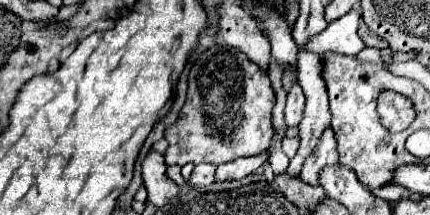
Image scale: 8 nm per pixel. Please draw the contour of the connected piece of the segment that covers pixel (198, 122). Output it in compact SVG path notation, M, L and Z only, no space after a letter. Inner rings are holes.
M214 45L202 51L194 59L188 75L186 103L176 123L164 131L168 141L164 161L168 165L222 165L238 157L250 157L266 151L274 135L274 103L276 97L270 87L268 73L254 65L242 51L228 45Z

